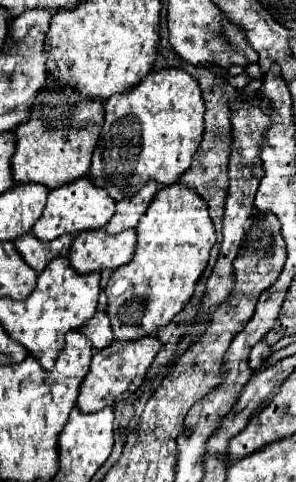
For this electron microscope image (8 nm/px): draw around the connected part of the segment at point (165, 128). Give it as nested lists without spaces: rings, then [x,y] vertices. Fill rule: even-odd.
[[[177,67],[151,71],[145,79],[141,79],[141,85],[135,85],[129,93],[117,93],[105,103],[105,123],[99,135],[97,149],[93,153],[89,177],[93,177],[99,187],[105,187],[115,201],[131,197],[149,179],[155,179],[161,185],[177,181],[181,173],[191,165],[191,157],[201,143],[203,113],[205,107],[199,83],[187,71]]]

